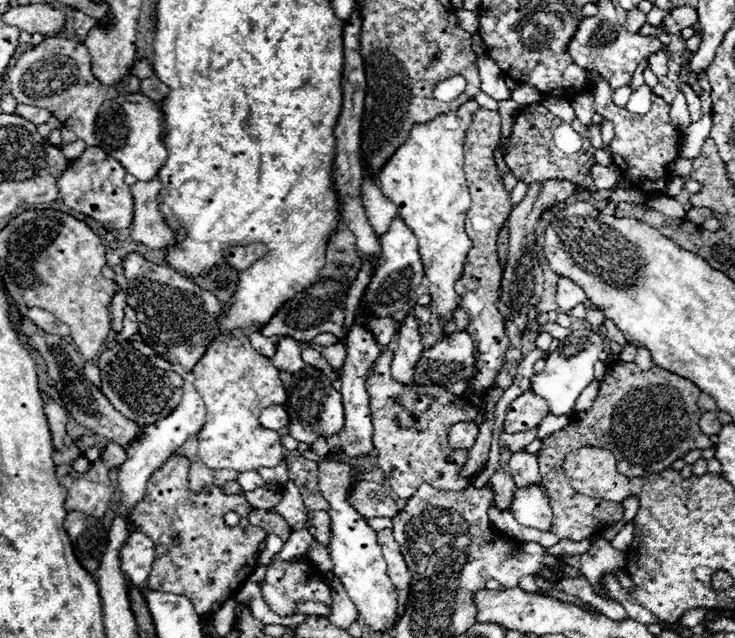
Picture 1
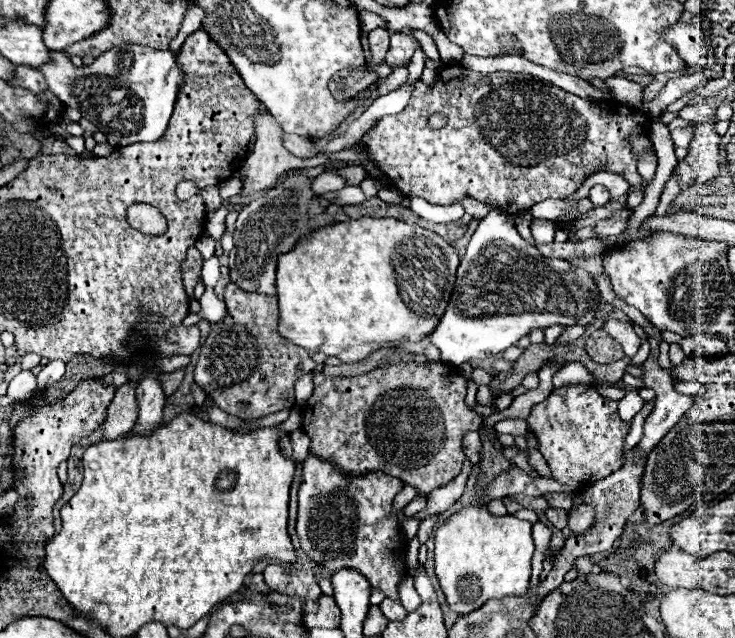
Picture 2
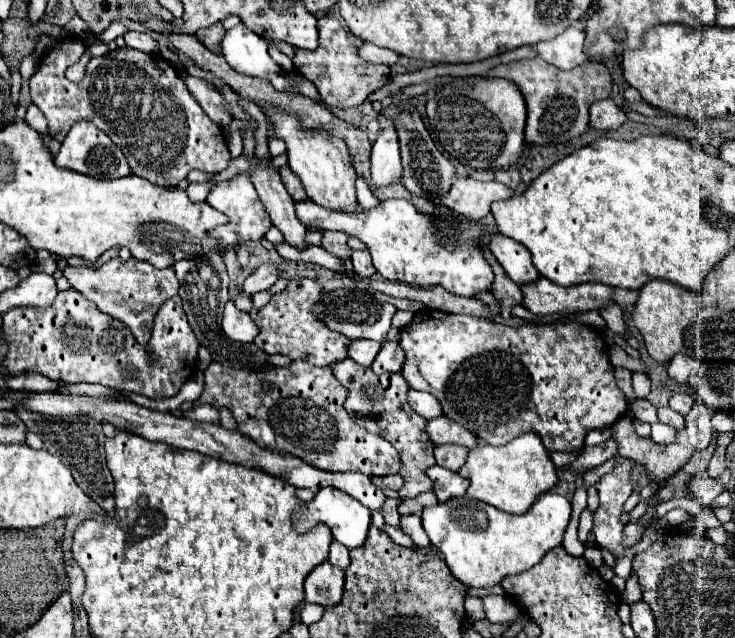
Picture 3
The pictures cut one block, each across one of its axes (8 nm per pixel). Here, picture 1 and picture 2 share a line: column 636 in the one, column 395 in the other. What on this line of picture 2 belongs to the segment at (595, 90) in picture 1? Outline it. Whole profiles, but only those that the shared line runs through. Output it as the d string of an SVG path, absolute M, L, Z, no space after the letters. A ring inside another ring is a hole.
M450 66L444 68L438 76L438 80L434 82L434 86L426 86L424 82L416 82L416 88L412 92L412 98L408 102L408 106L394 116L384 116L380 120L374 122L374 126L350 148L358 150L358 152L366 152L368 158L372 160L372 164L382 170L394 184L396 190L400 190L404 196L418 196L424 198L430 204L438 204L438 206L448 206L448 204L458 204L464 198L472 198L478 202L486 202L486 204L496 204L498 208L502 208L508 214L518 214L522 210L530 210L534 204L544 202L548 198L568 198L572 196L582 184L584 180L594 174L594 172L614 172L624 176L632 186L640 184L640 174L638 174L638 158L632 152L630 146L630 136L646 136L650 134L650 116L642 110L630 108L618 100L600 100L600 102L592 102L592 100L584 100L578 98L570 92L560 90L558 86L552 86L548 82L542 82L530 74L514 74L514 72L492 72L492 74L478 74L478 72L470 72L464 66ZM432 114L442 114L446 116L446 126L442 128L430 128L428 120Z

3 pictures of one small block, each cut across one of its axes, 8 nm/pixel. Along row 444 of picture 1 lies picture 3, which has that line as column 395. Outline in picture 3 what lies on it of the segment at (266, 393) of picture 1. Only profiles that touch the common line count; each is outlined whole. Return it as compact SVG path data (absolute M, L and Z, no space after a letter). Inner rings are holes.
M302 200L296 202L296 216L300 216L300 222L306 228L316 228L316 230L340 230L348 236L360 238L372 256L374 268L384 280L390 282L400 282L400 284L410 284L414 288L430 288L430 286L442 286L452 294L472 298L474 294L482 290L490 290L494 274L490 264L484 260L480 252L480 244L490 242L490 234L480 222L468 220L468 218L450 218L450 216L426 216L420 214L408 200L384 200L380 206L366 210L362 214L346 214L346 212L330 212L312 200Z

